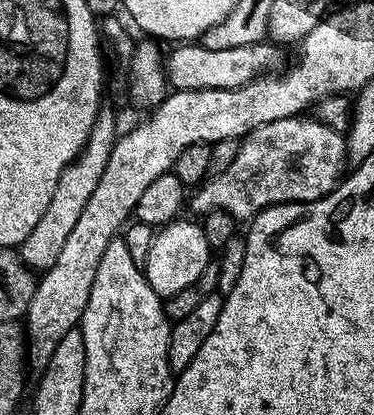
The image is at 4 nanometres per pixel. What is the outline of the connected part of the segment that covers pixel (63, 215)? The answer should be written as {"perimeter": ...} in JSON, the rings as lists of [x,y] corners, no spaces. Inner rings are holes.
{"perimeter":[[[106,109],[99,110],[96,121],[92,125],[92,133],[88,133],[88,141],[83,145],[78,158],[64,169],[64,173],[60,173],[60,181],[56,181],[56,193],[52,193],[52,201],[48,201],[48,209],[44,209],[40,221],[36,221],[32,233],[28,233],[28,237],[20,245],[22,260],[31,271],[41,273],[56,265],[56,257],[60,257],[60,252],[64,250],[64,241],[68,241],[76,220],[80,218],[80,213],[84,213],[84,205],[88,205],[88,197],[92,197],[93,190],[100,182],[104,165],[108,165],[108,157],[112,155],[114,141],[119,134],[120,128],[114,120],[113,113]]]}

